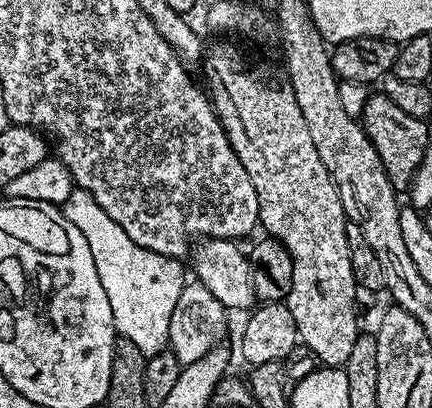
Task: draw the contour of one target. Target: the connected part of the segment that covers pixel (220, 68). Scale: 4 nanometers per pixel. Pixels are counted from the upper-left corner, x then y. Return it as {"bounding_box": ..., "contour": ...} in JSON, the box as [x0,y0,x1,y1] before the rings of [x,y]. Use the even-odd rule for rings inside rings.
{"bounding_box":[205,40,361,368],"contour":[[[219,40],[216,46],[208,45],[205,50],[205,63],[207,62],[207,84],[206,89],[209,91],[209,97],[214,105],[216,116],[223,125],[223,130],[227,134],[229,144],[233,148],[233,152],[237,156],[237,160],[241,160],[241,164],[245,168],[245,172],[249,172],[249,180],[253,184],[253,188],[257,192],[257,200],[259,201],[259,226],[262,227],[270,237],[275,238],[289,252],[289,256],[293,260],[293,288],[289,288],[285,299],[289,312],[293,312],[293,320],[297,324],[297,332],[299,333],[299,342],[308,346],[315,353],[316,359],[323,366],[333,366],[343,368],[346,361],[349,360],[349,354],[353,350],[353,344],[361,335],[359,329],[359,318],[355,315],[355,294],[357,295],[357,287],[355,285],[355,277],[353,276],[353,264],[349,260],[349,240],[345,236],[345,228],[347,227],[347,213],[343,210],[341,204],[341,196],[337,192],[337,188],[333,184],[333,180],[329,176],[329,172],[325,168],[325,164],[321,164],[321,156],[317,156],[317,148],[313,145],[313,136],[309,133],[309,124],[305,124],[305,116],[301,116],[301,108],[297,108],[297,96],[293,96],[293,88],[286,81],[278,82],[275,78],[270,78],[261,67],[255,66],[250,70],[245,63],[239,59],[239,54],[233,47],[229,46],[228,41]]]}

